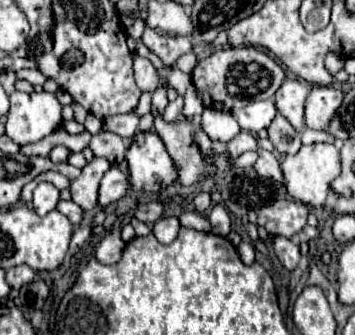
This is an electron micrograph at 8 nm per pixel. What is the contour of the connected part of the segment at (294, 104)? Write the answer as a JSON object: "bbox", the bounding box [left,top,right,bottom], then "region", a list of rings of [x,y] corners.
{"bbox":[274,79,310,133],"region":[[[286,79],[282,83],[282,87],[276,91],[274,101],[278,111],[294,125],[294,129],[298,133],[302,133],[304,129],[304,103],[308,97],[310,87],[298,79]]]}

